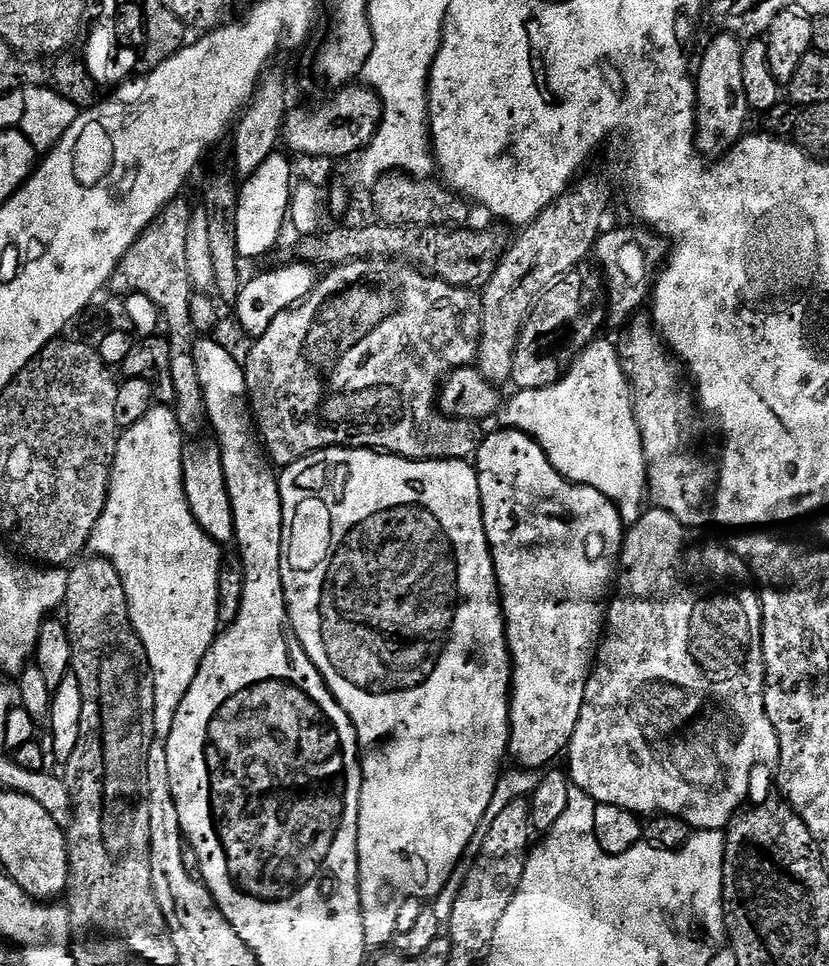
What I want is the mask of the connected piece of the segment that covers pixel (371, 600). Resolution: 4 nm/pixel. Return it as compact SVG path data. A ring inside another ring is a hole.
M337 446L334 448L323 448L317 452L308 453L304 457L292 461L291 464L284 466L278 474L279 483L279 502L281 518L283 520L282 538L284 538L284 545L280 544L278 548L278 569L280 572L281 586L284 592L284 606L287 609L287 623L290 625L291 635L300 643L300 648L305 652L307 663L311 664L316 669L319 677L324 682L324 687L327 688L329 694L332 695L333 700L336 701L337 709L342 713L348 715L350 723L356 727L356 740L360 743L360 797L356 800L356 876L360 879L360 893L358 899L360 901L360 919L364 923L364 942L365 945L371 946L375 940L380 940L384 936L384 932L380 927L388 920L388 911L395 906L399 900L424 900L427 896L432 896L443 893L446 885L444 883L448 880L448 875L452 872L452 867L467 853L470 847L472 835L476 833L477 828L481 827L482 821L485 819L484 811L487 809L487 804L494 794L496 782L492 778L492 774L497 771L501 765L500 760L505 759L506 749L502 747L504 744L504 710L502 710L502 718L500 718L500 688L498 688L498 678L500 678L500 668L504 660L490 660L488 664L483 664L481 654L490 652L490 644L494 640L500 640L500 624L498 618L494 614L494 610L498 605L490 606L488 604L488 594L486 594L486 586L482 580L482 570L476 570L480 566L480 558L476 556L479 554L476 550L472 550L474 541L480 538L480 531L476 526L476 515L474 509L474 493L477 491L477 478L475 467L467 459L465 460L441 460L433 462L430 460L404 460L400 456L385 455L384 460L372 460L369 464L364 464L361 468L356 468L352 472L350 462L344 458L349 455L349 449L344 446Z

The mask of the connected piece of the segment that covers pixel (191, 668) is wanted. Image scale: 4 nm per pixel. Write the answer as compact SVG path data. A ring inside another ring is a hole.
M143 418L119 433L120 441L112 456L112 473L108 476L108 497L92 528L92 548L97 557L109 560L114 570L118 570L132 631L140 640L150 673L152 695L156 698L154 720L157 725L167 726L172 723L180 699L196 677L200 659L208 652L221 627L222 548L200 531L182 499L182 460L179 455L171 456L176 448L171 426L150 419Z

